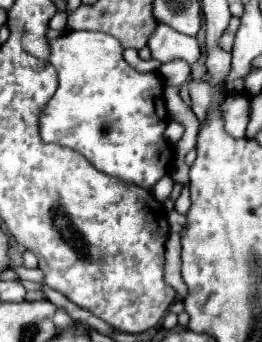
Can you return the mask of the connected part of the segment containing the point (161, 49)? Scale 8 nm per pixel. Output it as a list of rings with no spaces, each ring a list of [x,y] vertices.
[[[158,23],[154,35],[148,41],[148,47],[152,51],[152,57],[160,63],[182,59],[188,65],[194,65],[200,59],[200,45],[196,37],[182,35],[164,23]]]

